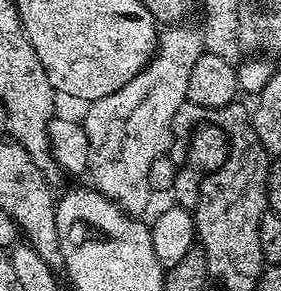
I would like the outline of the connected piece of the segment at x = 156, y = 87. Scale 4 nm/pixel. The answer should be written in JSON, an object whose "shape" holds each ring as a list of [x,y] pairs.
{"shape":[[[180,23],[176,25],[168,26],[164,28],[159,35],[159,39],[156,42],[155,54],[152,57],[150,63],[138,73],[137,76],[134,76],[129,83],[125,84],[124,87],[121,87],[120,91],[113,92],[112,95],[107,95],[103,99],[95,100],[90,102],[90,105],[86,108],[88,109],[85,118],[83,118],[83,124],[86,127],[86,134],[89,135],[89,169],[88,176],[92,177],[92,184],[94,188],[98,190],[99,193],[103,193],[111,201],[118,201],[119,206],[122,207],[124,211],[130,214],[133,217],[142,218],[146,216],[145,214],[150,205],[151,205],[151,196],[153,196],[153,190],[151,184],[149,183],[149,168],[153,165],[153,160],[157,157],[166,154],[172,143],[172,121],[173,116],[177,113],[179,107],[181,107],[184,102],[187,100],[187,93],[189,87],[189,78],[190,72],[193,71],[194,64],[197,63],[204,50],[203,46],[203,35],[202,32],[196,27],[189,27],[187,23]]]}

